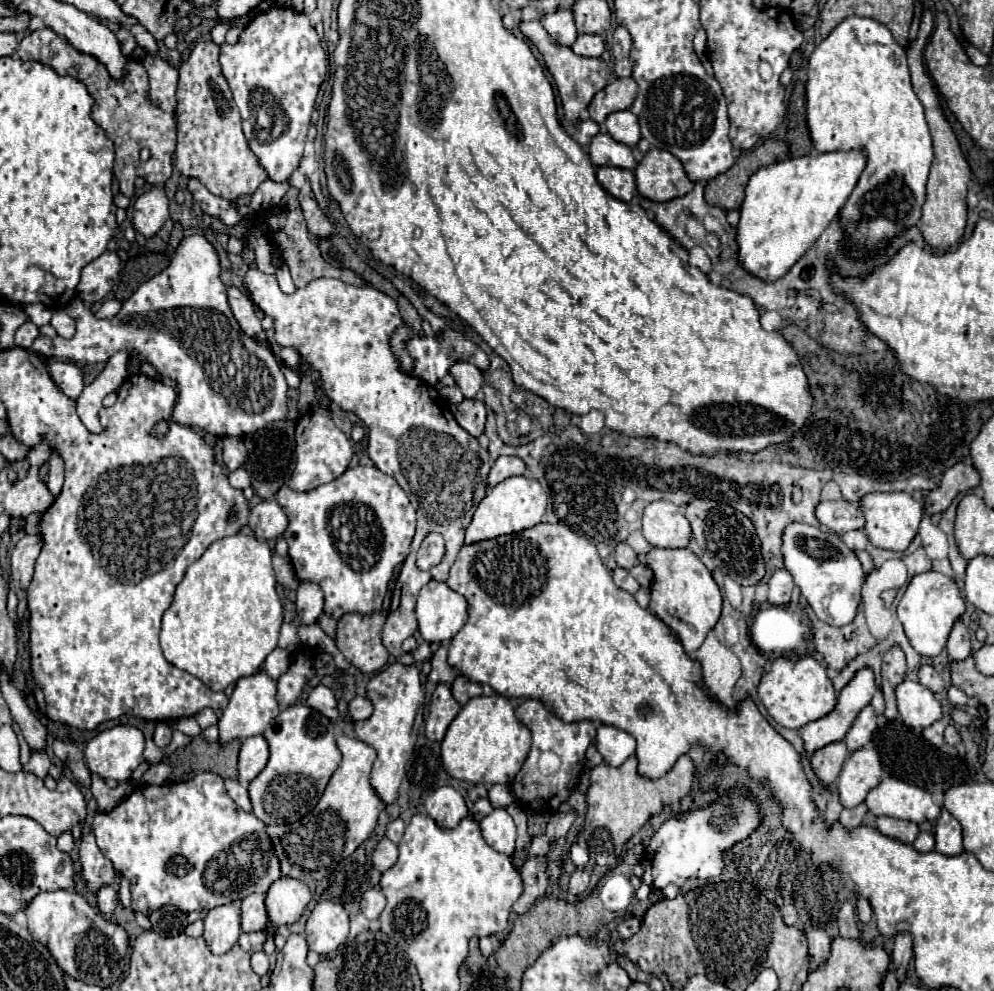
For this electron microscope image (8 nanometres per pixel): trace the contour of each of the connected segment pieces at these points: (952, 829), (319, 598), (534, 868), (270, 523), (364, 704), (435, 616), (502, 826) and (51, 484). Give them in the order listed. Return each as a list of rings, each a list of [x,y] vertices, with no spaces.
[[[941,808],[941,816],[937,818],[935,850],[945,856],[957,856],[963,852],[961,824],[945,808]]]
[[[301,582],[295,600],[295,624],[315,624],[323,614],[323,592],[317,584]]]
[[[539,856],[539,858],[529,858],[525,860],[525,864],[521,866],[521,880],[523,880],[523,894],[519,896],[519,900],[513,904],[513,910],[517,914],[525,914],[537,898],[545,896],[545,890],[549,886],[549,878],[545,876],[545,864],[547,858]]]
[[[275,500],[259,502],[251,510],[251,516],[249,516],[249,528],[253,530],[253,534],[259,540],[275,540],[275,538],[279,538],[285,532],[287,524],[289,524],[289,520],[281,512],[281,506]]]
[[[355,696],[355,698],[349,702],[349,716],[351,716],[353,722],[357,722],[357,720],[367,720],[371,714],[373,714],[373,704],[369,704],[367,698]]]
[[[431,580],[417,598],[415,616],[419,632],[427,642],[449,642],[469,618],[467,600],[445,582]]]
[[[497,808],[489,816],[481,820],[481,834],[483,840],[497,852],[503,852],[507,856],[513,854],[515,848],[515,824],[513,818],[507,814],[507,810]]]
[[[53,454],[49,458],[49,464],[51,464],[51,470],[49,470],[47,488],[49,488],[51,496],[57,496],[61,492],[61,486],[63,486],[63,460],[61,460],[61,456]]]

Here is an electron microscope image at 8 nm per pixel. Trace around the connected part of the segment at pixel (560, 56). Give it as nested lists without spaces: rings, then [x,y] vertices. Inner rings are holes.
[[[531,20],[531,22],[521,22],[519,30],[537,46],[537,50],[541,52],[547,70],[551,72],[555,84],[557,84],[557,92],[561,96],[561,104],[565,110],[565,118],[567,120],[577,120],[579,114],[583,110],[587,110],[589,102],[593,100],[593,96],[607,84],[607,66],[601,58],[585,58],[585,56],[577,56],[571,48],[557,44],[543,28],[543,24],[539,20]]]

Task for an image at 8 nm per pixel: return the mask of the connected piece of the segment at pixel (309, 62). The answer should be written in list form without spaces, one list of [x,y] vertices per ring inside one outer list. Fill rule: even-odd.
[[[273,6],[241,30],[237,44],[219,46],[219,64],[241,112],[249,148],[273,182],[287,182],[303,158],[311,112],[329,66],[311,20],[287,6]],[[281,108],[289,122],[281,122]]]

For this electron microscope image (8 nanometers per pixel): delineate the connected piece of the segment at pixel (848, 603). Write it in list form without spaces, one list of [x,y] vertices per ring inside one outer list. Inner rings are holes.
[[[791,522],[783,530],[783,564],[791,572],[801,594],[807,598],[809,606],[819,620],[831,626],[845,626],[853,620],[857,612],[857,602],[861,598],[861,580],[865,572],[853,552],[841,542],[835,532],[823,532],[821,528]]]

